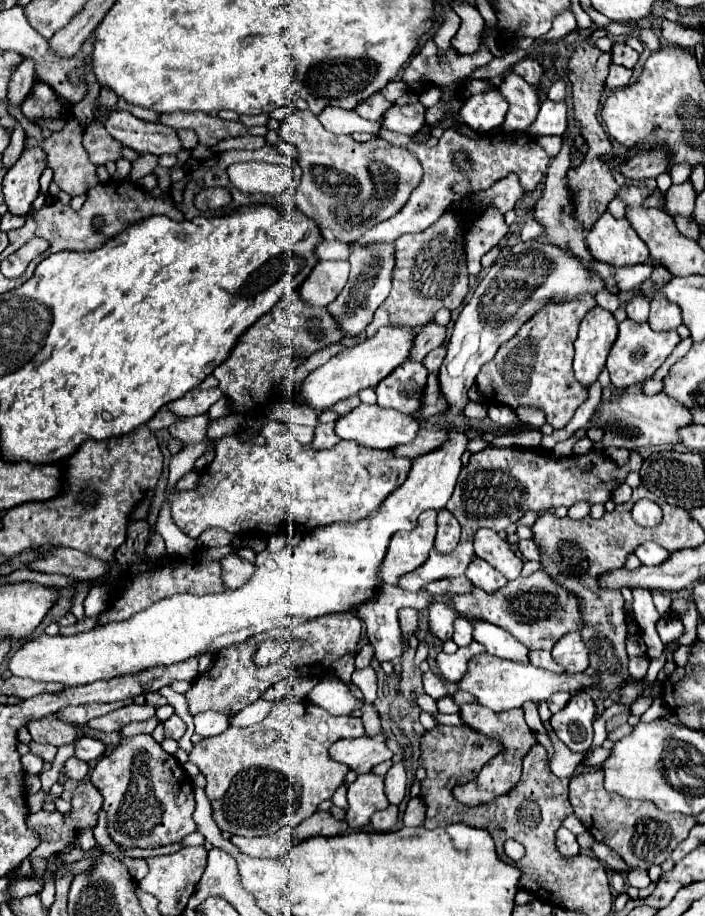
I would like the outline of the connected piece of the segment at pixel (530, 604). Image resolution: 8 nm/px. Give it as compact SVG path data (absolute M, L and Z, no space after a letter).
M542 568L528 578L516 578L502 586L496 592L484 592L482 588L474 588L470 594L444 594L446 600L452 602L454 610L470 620L484 620L494 626L510 632L518 642L522 642L528 650L552 650L558 636L572 632L580 624L578 602L574 594L556 586Z

